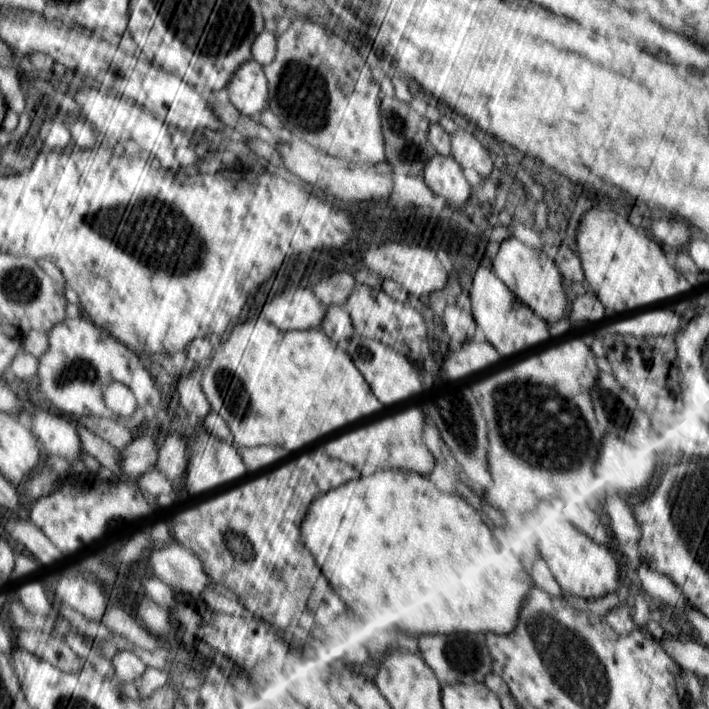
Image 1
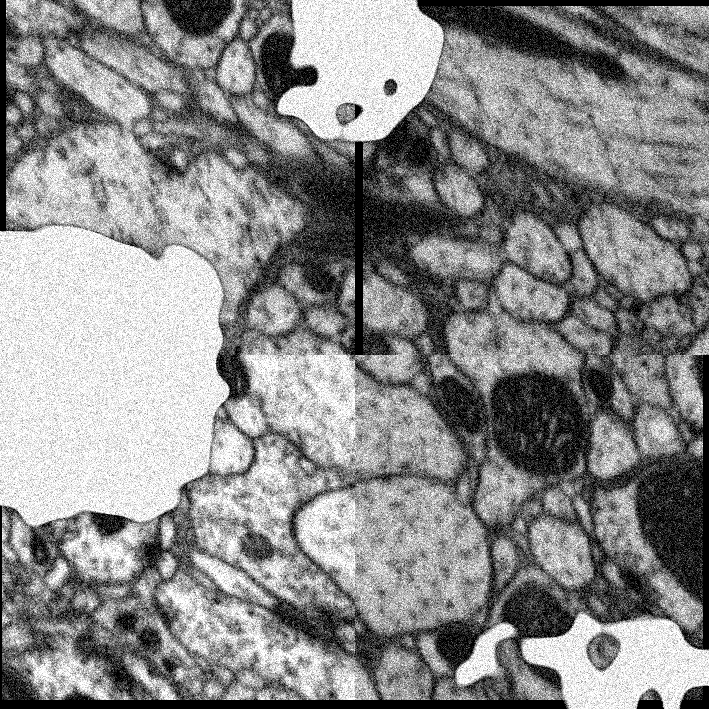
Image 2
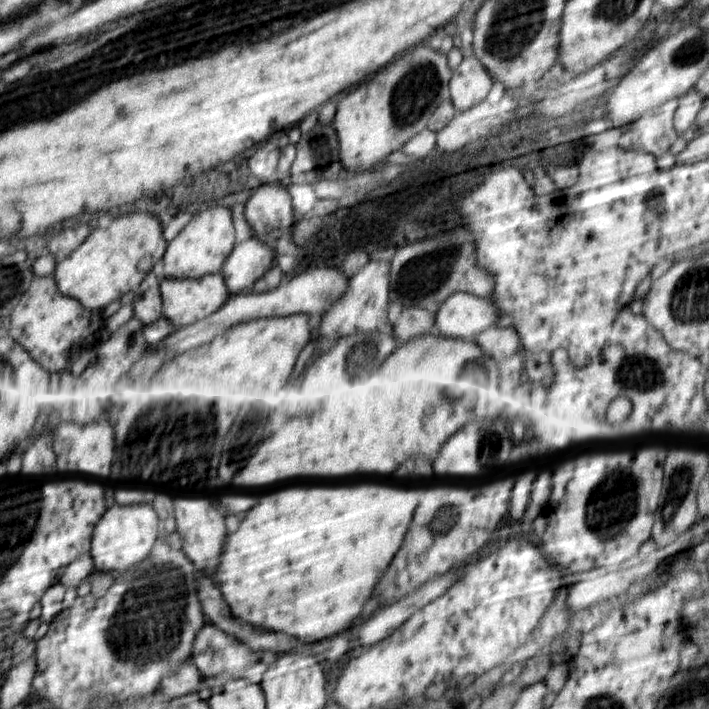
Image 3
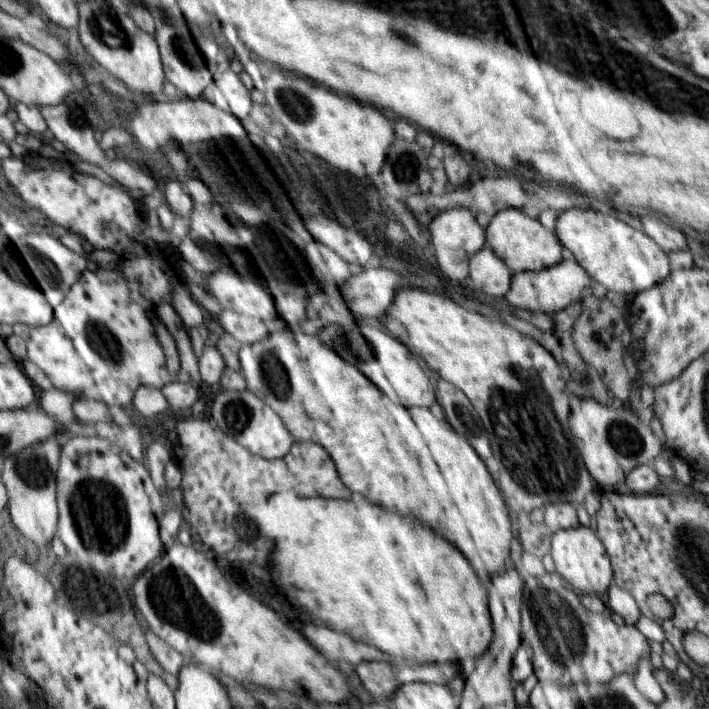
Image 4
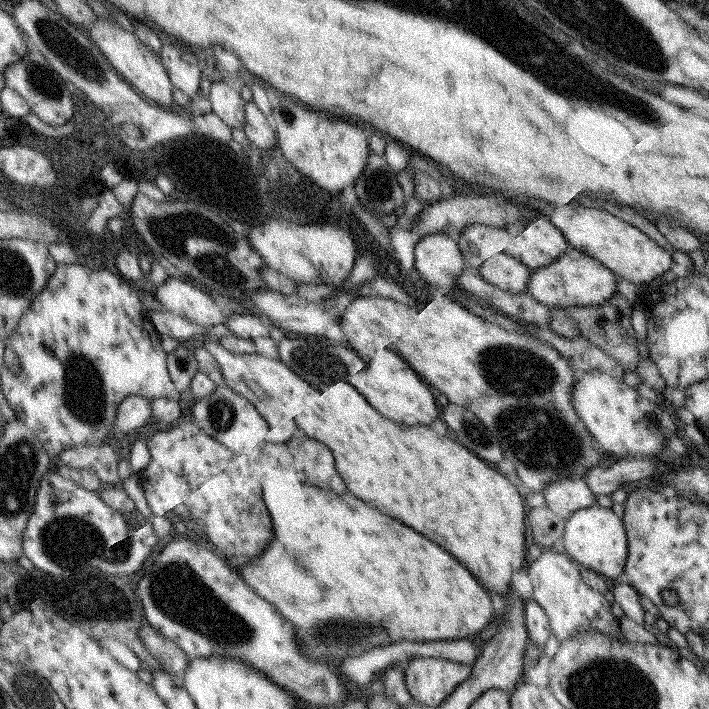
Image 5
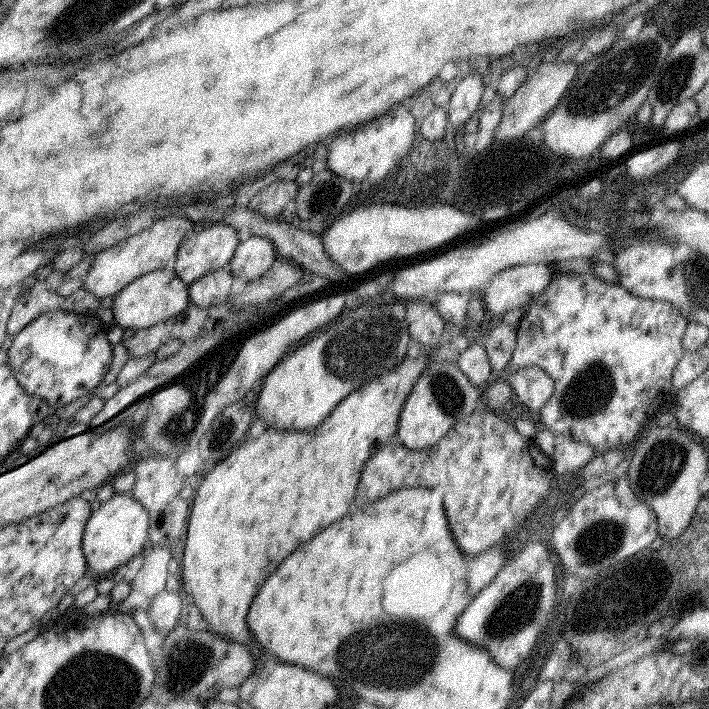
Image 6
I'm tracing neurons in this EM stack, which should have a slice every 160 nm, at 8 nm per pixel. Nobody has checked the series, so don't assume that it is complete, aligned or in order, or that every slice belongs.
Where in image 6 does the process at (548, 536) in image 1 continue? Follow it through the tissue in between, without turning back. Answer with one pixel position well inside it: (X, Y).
(116, 530)

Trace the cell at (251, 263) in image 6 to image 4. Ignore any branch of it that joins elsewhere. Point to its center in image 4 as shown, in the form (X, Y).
(457, 240)

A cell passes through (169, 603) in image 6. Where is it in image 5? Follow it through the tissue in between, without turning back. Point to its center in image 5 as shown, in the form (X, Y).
(539, 632)

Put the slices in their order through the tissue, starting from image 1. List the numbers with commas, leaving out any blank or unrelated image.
1, 2, 3, 4, 5, 6

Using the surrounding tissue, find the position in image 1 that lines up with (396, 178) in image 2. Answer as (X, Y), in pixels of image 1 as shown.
(388, 185)

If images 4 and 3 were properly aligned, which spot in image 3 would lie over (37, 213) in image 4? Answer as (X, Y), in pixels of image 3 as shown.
(684, 228)

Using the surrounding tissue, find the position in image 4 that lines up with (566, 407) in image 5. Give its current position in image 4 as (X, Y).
(549, 411)

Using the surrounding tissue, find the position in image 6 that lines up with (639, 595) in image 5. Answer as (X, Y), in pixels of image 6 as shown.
(75, 589)

